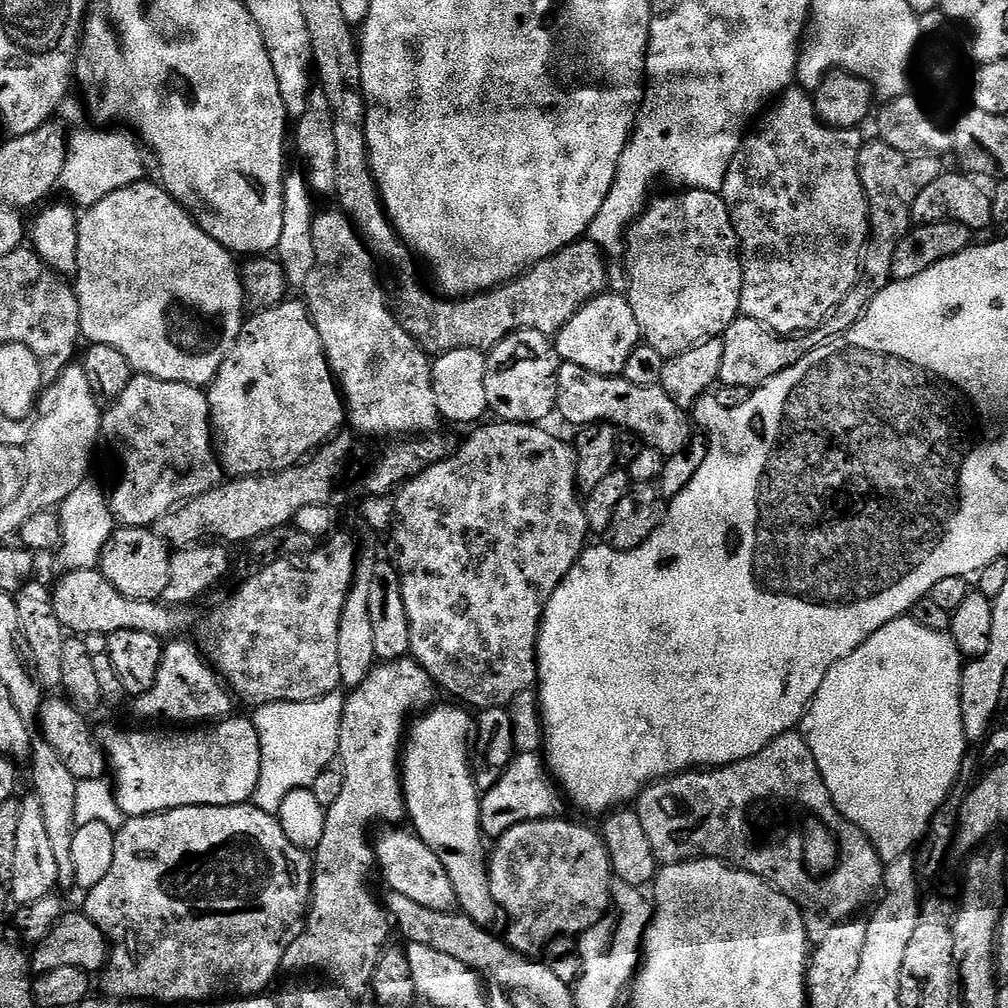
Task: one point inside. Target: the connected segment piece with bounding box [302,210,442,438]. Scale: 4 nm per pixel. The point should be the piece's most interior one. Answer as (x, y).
(385, 378)

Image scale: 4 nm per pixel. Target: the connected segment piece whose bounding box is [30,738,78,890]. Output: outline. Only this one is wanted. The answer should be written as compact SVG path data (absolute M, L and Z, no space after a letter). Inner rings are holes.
M43 738L33 739L30 765L32 764L31 791L36 801L42 806L42 819L46 822L46 835L50 838L50 846L54 850L54 859L58 862L58 884L61 889L76 888L74 866L70 858L70 850L74 844L74 834L78 827L74 818L74 790L77 780L74 774L58 758L58 750L50 746Z

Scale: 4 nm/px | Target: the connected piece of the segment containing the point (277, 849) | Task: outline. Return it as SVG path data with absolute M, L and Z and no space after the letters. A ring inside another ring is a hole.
M255 803L227 804L219 808L209 804L199 804L189 808L175 808L169 812L158 812L154 816L134 816L125 819L124 825L116 832L114 842L114 862L106 878L98 886L87 889L82 905L88 916L102 930L110 945L108 967L102 973L105 997L127 1002L127 1000L157 1000L160 1004L200 1004L219 992L228 992L232 998L259 996L269 991L272 979L284 968L284 959L290 946L300 936L308 915L312 898L312 873L314 860L307 851L299 848L289 838L273 813L264 812Z

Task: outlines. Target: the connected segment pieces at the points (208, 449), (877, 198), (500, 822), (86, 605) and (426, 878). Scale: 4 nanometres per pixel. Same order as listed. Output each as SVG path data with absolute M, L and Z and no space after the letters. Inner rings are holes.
M133 375L126 390L122 390L122 394L103 409L99 443L108 451L108 460L112 463L107 476L110 481L108 505L112 508L112 515L125 528L155 525L156 520L162 518L162 514L169 512L175 504L183 504L192 496L206 494L206 490L217 488L226 476L214 451L208 393L203 387L194 384Z
M879 138L869 139L863 144L858 154L858 174L868 199L868 238L862 253L860 281L818 327L803 333L799 338L777 336L758 322L745 316L737 316L722 333L719 383L723 387L759 389L767 385L769 380L774 380L778 374L782 374L782 370L794 366L794 362L798 362L833 336L841 336L858 323L872 299L892 280L896 243L913 227L914 198L918 198L918 194L922 194L922 190L926 190L926 186L930 186L930 182L934 182L934 178L938 178L946 170L946 164L940 160L943 159L936 154L907 156L902 150L894 150L894 146L885 144Z
M517 752L512 757L510 766L502 778L486 794L482 808L492 820L496 820L497 829L503 830L508 826L518 826L531 820L551 820L565 815L566 797L560 790L560 785L552 778L548 765L535 752Z
M79 568L73 572L64 572L61 577L54 584L52 601L58 622L62 622L69 633L81 632L84 636L107 638L118 630L146 630L161 638L172 638L183 633L180 631L192 620L187 607L155 600L139 600L122 594L96 568Z
M388 830L378 844L378 868L382 870L388 888L396 893L421 903L439 912L449 912L457 905L454 886L450 883L450 876L446 874L446 868L438 861L438 856L422 842L419 836L408 832L396 832L400 830Z

